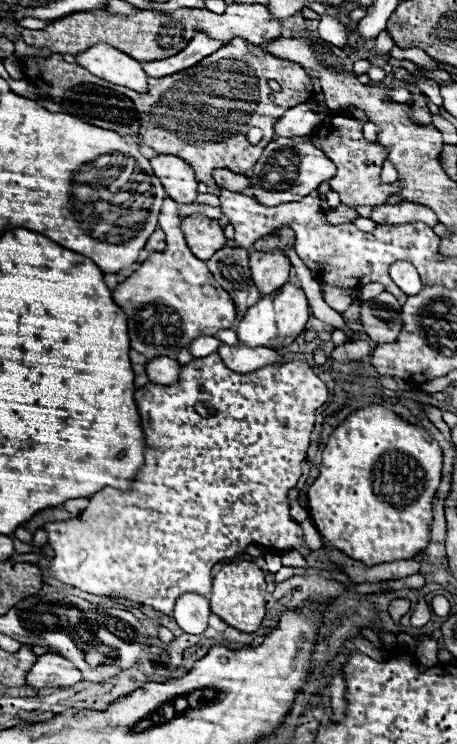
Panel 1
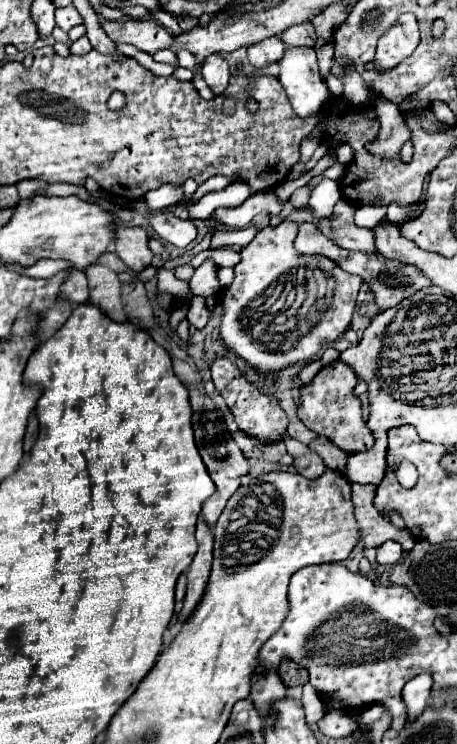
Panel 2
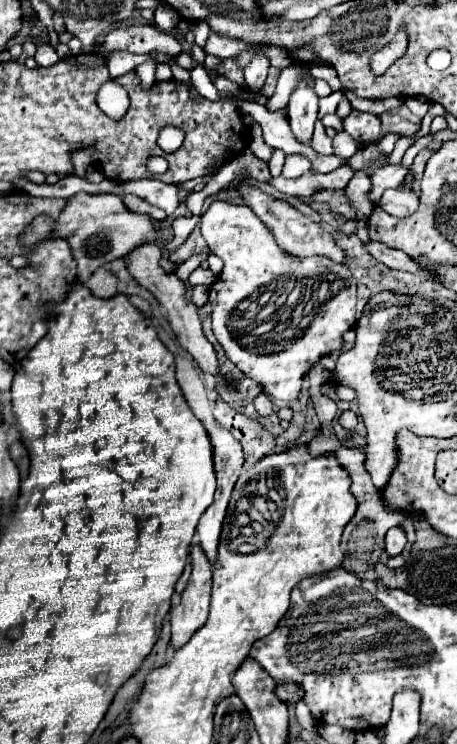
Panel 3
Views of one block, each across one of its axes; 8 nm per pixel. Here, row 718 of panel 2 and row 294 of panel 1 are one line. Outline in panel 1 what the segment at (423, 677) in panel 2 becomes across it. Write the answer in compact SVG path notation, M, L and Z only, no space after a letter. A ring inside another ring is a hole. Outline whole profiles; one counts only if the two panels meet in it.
M404 260L400 262L394 262L390 268L390 278L400 286L400 290L408 296L414 296L416 292L422 290L422 282L420 282L420 276L416 272L416 268Z

